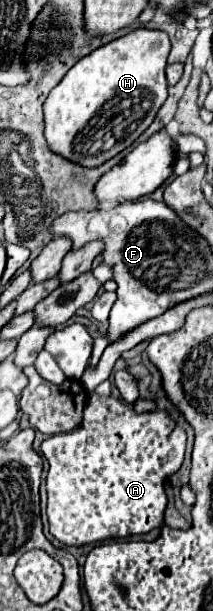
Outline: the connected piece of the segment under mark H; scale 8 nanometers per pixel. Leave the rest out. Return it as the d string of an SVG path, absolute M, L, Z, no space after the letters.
M135 29L129 35L119 37L95 49L87 57L79 59L55 85L55 89L51 89L49 97L43 103L43 115L45 115L43 135L47 139L49 149L71 163L93 169L113 159L131 143L135 143L137 137L153 123L159 107L167 99L165 67L167 67L169 47L171 45L167 33L151 29Z

